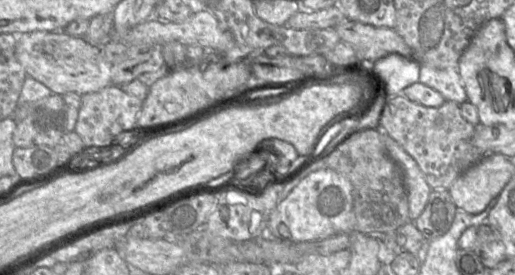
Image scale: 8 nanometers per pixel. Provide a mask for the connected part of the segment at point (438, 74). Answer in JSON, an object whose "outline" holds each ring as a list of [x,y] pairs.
{"outline":[[[420,65],[419,82],[442,94],[446,101],[461,105],[468,101],[462,78],[457,68],[436,69]]]}

